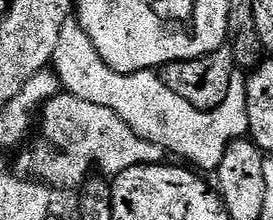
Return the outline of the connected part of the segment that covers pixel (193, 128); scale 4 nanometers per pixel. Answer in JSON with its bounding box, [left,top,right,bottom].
[51,19,237,173]

